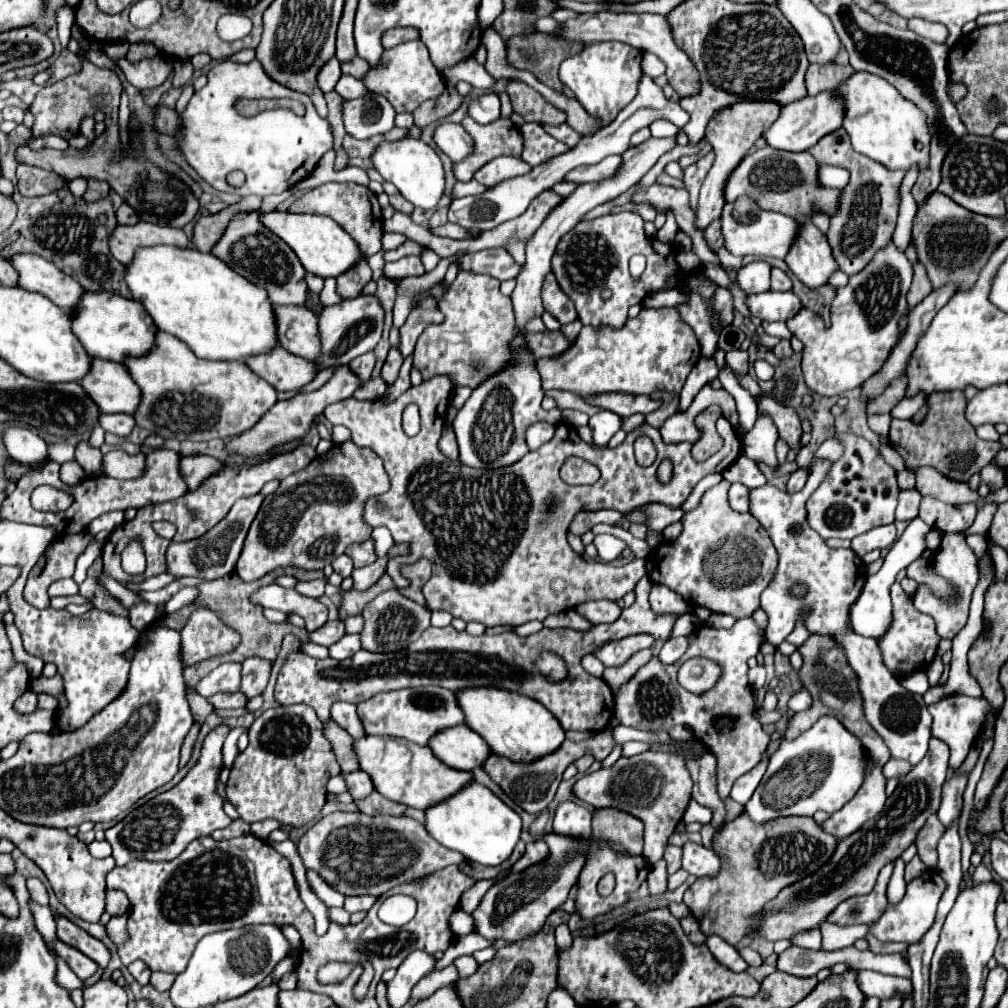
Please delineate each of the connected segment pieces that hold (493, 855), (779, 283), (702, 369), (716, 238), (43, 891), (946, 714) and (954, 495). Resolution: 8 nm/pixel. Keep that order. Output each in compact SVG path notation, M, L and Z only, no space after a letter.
M471 782L453 798L447 798L437 806L427 808L425 814L427 814L425 828L439 844L443 844L449 850L457 850L467 860L473 860L485 866L499 866L503 860L507 860L515 844L519 842L521 830L523 830L521 816L515 810L511 810L489 788L477 782Z
M779 268L771 270L771 290L777 290L777 292L791 290L791 278Z
M701 358L693 366L691 374L687 376L687 382L685 382L683 392L681 392L681 404L679 406L685 410L691 404L693 396L701 390L701 386L709 384L715 378L717 378L717 364L715 364L715 360L713 358Z
M721 218L713 220L713 222L705 228L705 238L707 238L707 242L709 242L709 246L711 246L713 250L717 250L717 248L723 246L723 242L721 242Z
M27 878L27 888L29 888L29 892L31 892L31 898L33 898L39 906L47 906L47 904L49 904L47 888L45 888L37 878Z
M947 696L935 704L929 706L929 712L933 716L933 726L931 726L931 734L939 740L943 740L949 750L951 750L951 758L949 758L949 768L957 770L963 760L967 758L971 746L973 746L973 740L977 738L981 726L983 726L983 718L985 718L985 712L991 712L989 710L991 706L987 704L985 698L969 698L969 696Z
M923 466L913 470L917 476L917 490L921 494L935 496L937 500L943 500L947 504L961 504L961 502L975 502L979 504L979 496L975 490L971 490L965 482L957 482L947 478L935 468Z

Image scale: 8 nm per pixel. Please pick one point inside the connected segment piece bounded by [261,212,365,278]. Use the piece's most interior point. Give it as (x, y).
(325, 249)

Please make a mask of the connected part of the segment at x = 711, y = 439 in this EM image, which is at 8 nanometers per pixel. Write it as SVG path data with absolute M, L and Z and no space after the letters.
M709 430L709 432L701 432L701 440L697 442L697 444L693 444L693 448L691 448L691 454L693 454L693 458L697 458L697 460L703 460L703 458L709 458L709 456L713 456L719 448L723 446L723 440L719 438L719 434L717 434L717 430Z

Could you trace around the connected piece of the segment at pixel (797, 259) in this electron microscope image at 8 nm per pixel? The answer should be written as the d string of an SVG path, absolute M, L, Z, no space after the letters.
M803 222L801 234L797 236L785 262L789 270L809 288L827 284L833 272L839 270L827 238L813 226L813 222Z

